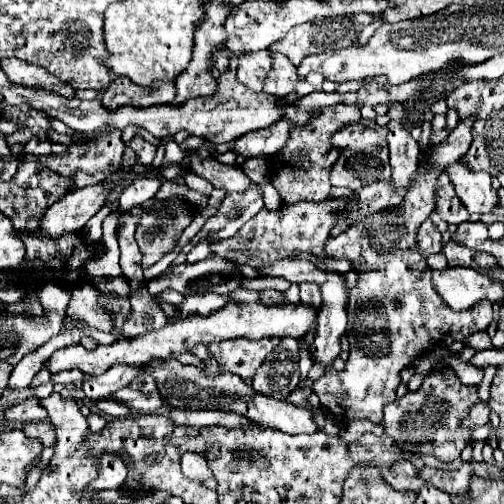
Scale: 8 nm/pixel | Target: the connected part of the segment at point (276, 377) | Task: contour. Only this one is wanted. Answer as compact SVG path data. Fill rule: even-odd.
M283 339L283 345L267 355L253 377L253 389L261 395L285 399L299 383L299 353L295 339Z

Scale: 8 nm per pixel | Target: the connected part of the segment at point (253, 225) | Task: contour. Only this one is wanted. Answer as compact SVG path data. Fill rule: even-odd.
M327 199L323 203L313 201L299 201L295 205L283 205L279 211L271 213L267 209L259 211L251 221L247 221L235 237L215 241L211 251L235 263L247 263L251 267L269 265L273 261L281 261L289 257L293 251L309 251L317 257L325 259L323 245L329 239L331 229L335 227L339 215L347 209L345 199Z

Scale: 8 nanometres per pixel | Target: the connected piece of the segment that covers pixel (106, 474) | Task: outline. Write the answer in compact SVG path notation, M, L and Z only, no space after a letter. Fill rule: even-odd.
M103 455L101 457L101 469L99 477L89 485L89 489L109 489L109 487L121 487L127 475L125 463L115 455Z

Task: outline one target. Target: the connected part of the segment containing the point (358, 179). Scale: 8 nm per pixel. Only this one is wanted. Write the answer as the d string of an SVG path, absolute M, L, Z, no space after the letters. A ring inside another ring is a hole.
M361 119L359 123L347 123L347 127L343 127L343 131L335 133L331 137L331 145L339 149L339 163L335 163L335 167L331 169L331 183L339 185L339 187L349 187L349 189L355 191L355 187L365 187L365 185L371 185L379 179L389 179L391 167L389 167L389 159L385 157L385 153L387 153L387 139L385 137L387 137L387 127L377 125L373 119ZM379 145L385 145L385 153L383 153L381 159L375 159Z

